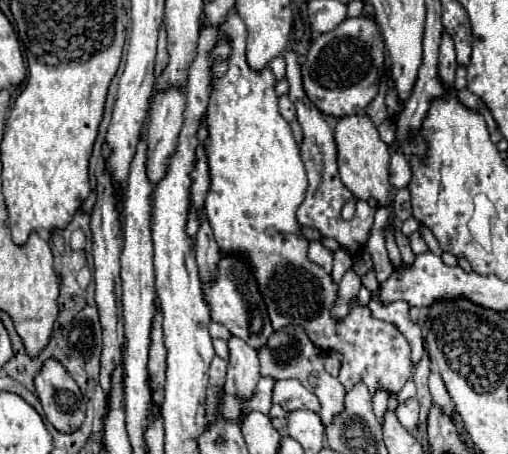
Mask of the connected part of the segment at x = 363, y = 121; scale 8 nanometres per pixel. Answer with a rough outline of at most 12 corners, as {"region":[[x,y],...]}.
{"region":[[366,115],[334,129],[342,183],[392,207],[390,147]]}

